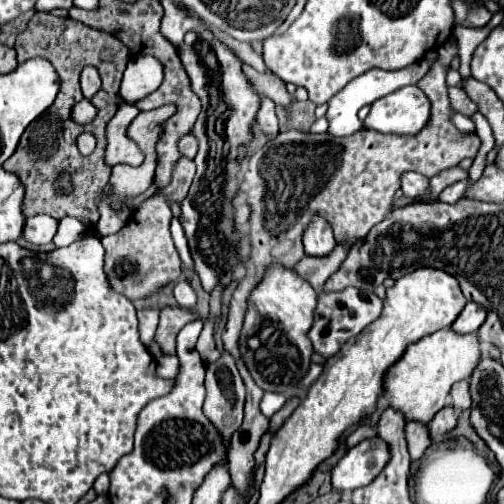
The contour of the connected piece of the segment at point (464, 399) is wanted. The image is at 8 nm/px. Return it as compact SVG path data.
M463 379L463 381L455 383L455 385L451 387L449 397L451 397L451 407L455 407L455 409L469 409L469 405L471 405L471 397L469 397L469 381Z

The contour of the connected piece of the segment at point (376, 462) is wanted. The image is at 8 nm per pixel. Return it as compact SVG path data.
M371 437L351 447L343 459L331 469L331 489L337 493L353 491L357 487L369 485L379 471L385 467L389 451L385 441Z

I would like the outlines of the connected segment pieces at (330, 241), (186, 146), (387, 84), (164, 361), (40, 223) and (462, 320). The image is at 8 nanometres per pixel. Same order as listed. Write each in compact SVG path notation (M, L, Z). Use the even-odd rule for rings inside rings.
M319 213L311 219L311 225L303 231L303 245L307 255L323 257L335 247L335 237L331 233L331 225L327 225L327 219Z
M189 133L189 135L183 135L183 137L179 139L179 151L181 151L181 155L193 159L195 153L197 153L197 139L195 139L191 133Z
M423 59L411 67L399 69L399 71L381 71L381 69L371 69L359 77L355 77L351 83L347 83L339 93L335 93L335 97L331 97L331 101L327 101L327 121L329 121L329 133L335 137L343 137L343 135L353 135L355 131L359 131L363 127L363 123L357 117L357 111L366 105L372 104L377 99L399 89L405 85L413 85L417 83L425 73L429 71L429 63Z
M163 355L157 359L157 375L163 377L163 379L173 379L177 375L177 369L179 369L179 359L177 357L169 357L169 355Z
M35 215L25 219L23 239L35 245L43 245L43 243L51 243L55 231L57 231L57 219L49 215Z
M467 303L463 313L459 313L459 317L453 321L451 329L459 335L469 335L469 333L475 333L483 321L485 321L485 309L479 305L479 303Z

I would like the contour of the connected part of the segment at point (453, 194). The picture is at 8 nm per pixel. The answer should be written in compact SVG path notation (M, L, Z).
M457 181L455 185L449 185L447 189L441 191L439 201L443 201L443 203L457 203L463 197L465 187L467 187L467 181Z

